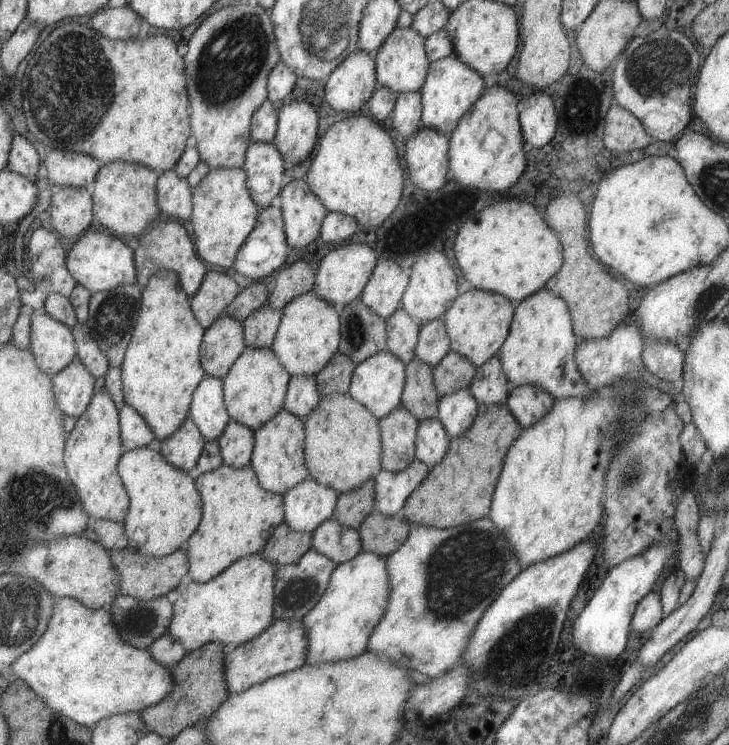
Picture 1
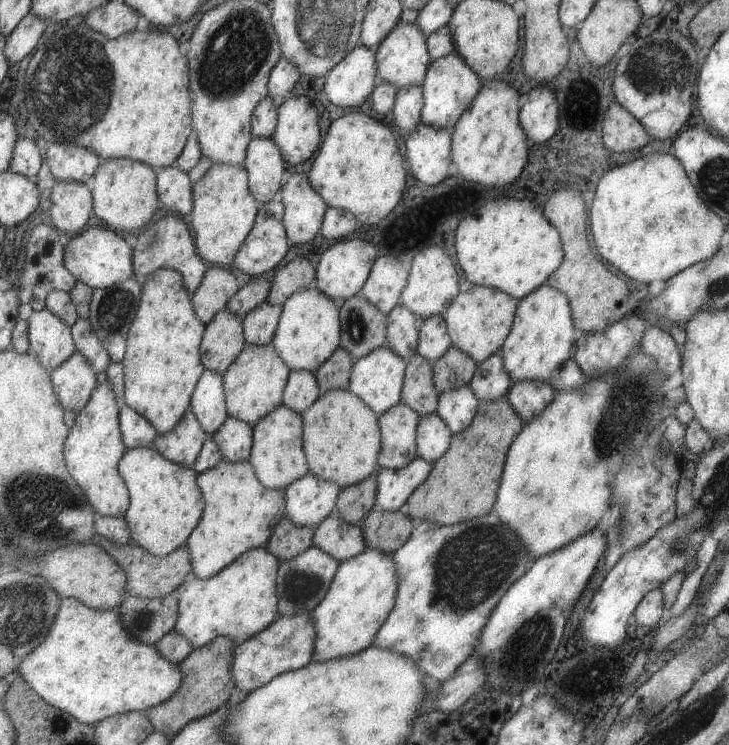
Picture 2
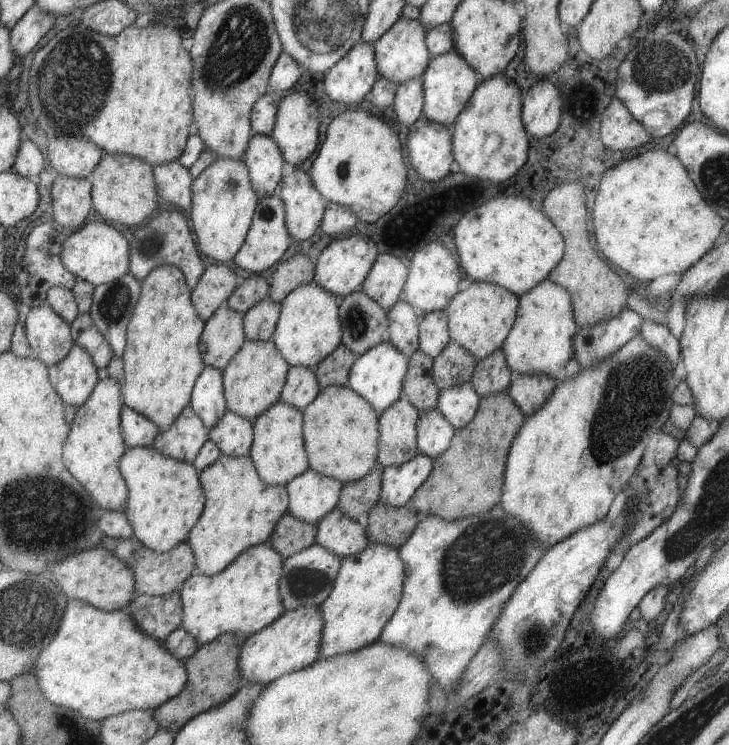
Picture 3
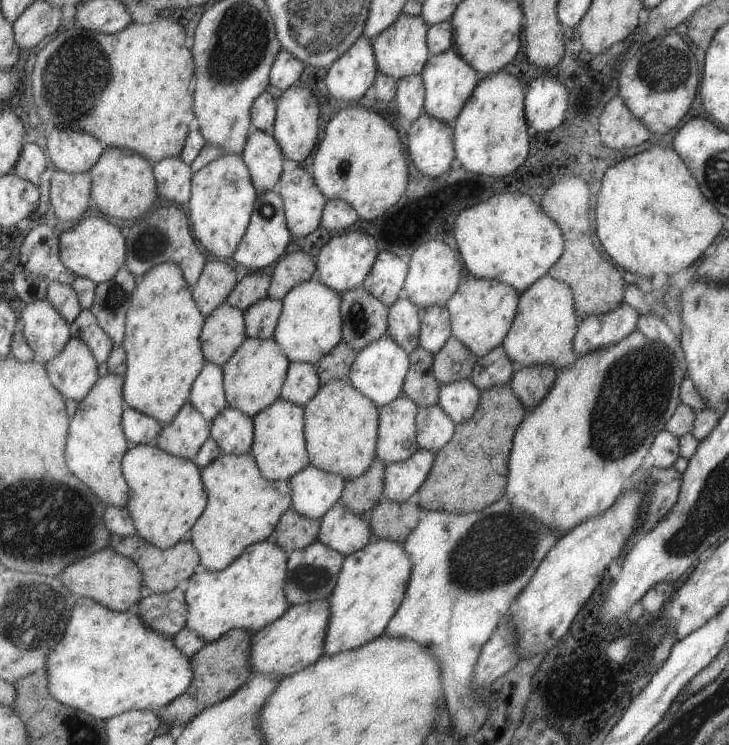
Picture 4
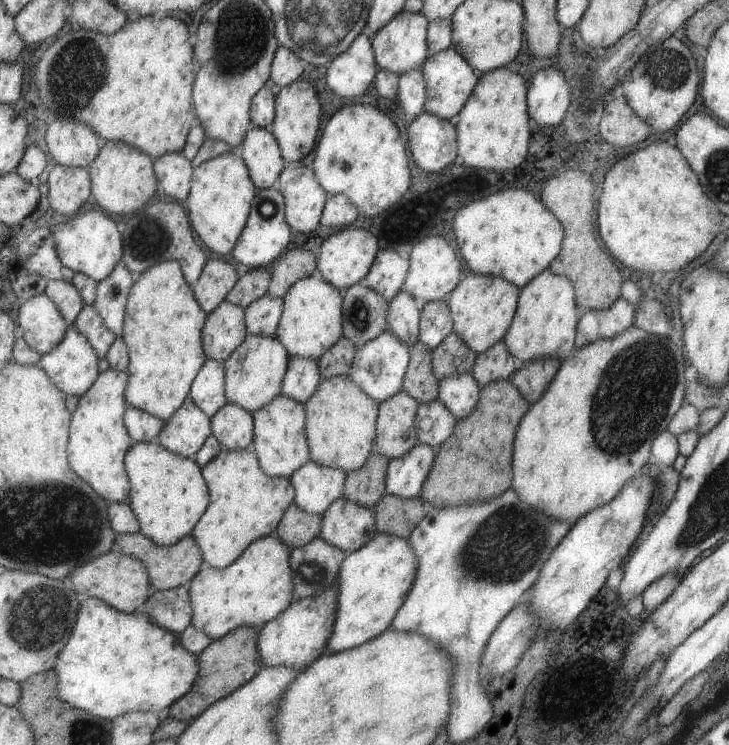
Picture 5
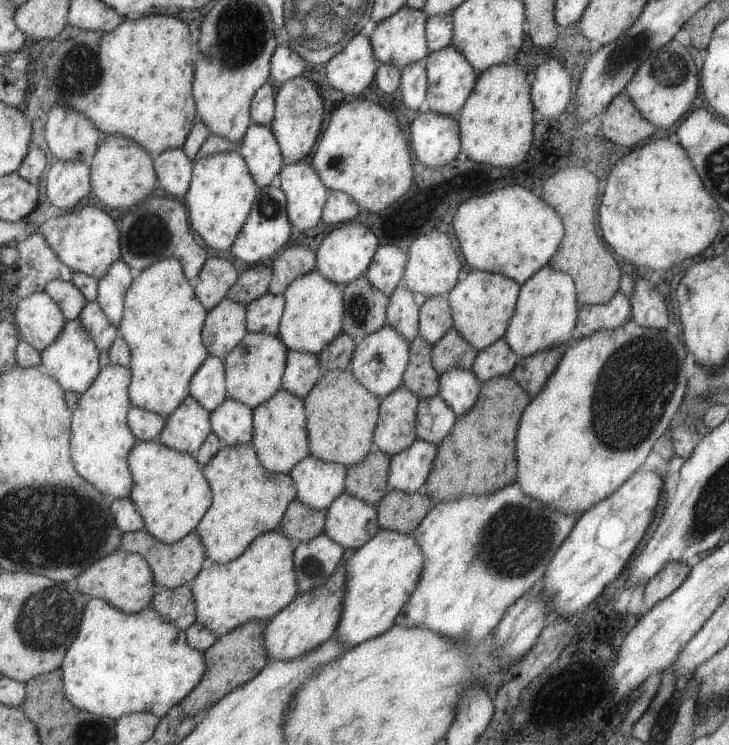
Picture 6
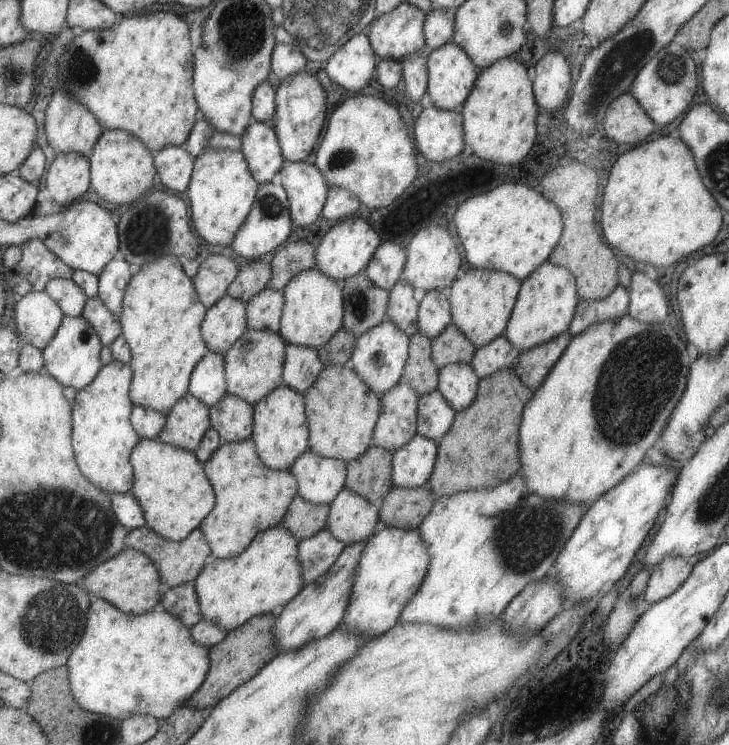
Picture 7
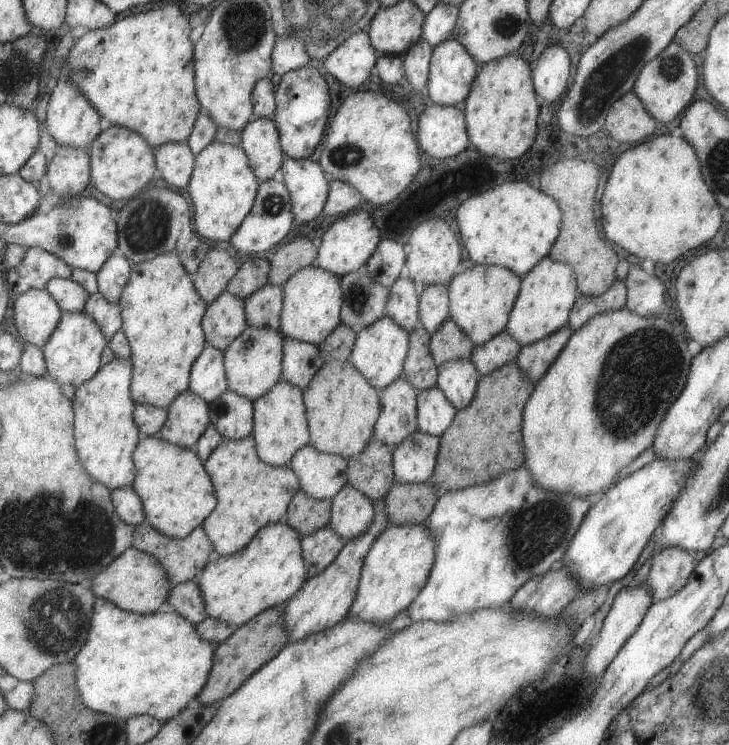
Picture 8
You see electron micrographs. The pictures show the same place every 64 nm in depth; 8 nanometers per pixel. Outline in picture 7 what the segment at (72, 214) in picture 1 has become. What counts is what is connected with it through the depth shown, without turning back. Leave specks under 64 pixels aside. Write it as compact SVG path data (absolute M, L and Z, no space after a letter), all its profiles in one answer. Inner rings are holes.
M57 152L47 168L45 184L49 199L56 202L57 207L66 206L79 199L83 192L89 190L88 159L73 152Z

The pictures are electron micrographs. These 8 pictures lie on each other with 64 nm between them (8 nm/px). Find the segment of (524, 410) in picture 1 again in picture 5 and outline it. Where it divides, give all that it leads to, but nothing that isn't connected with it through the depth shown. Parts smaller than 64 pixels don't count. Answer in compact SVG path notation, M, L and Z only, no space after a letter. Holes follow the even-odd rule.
M555 356L529 360L518 363L515 372L509 379L519 390L519 394L531 405L545 392L545 388L551 382L551 378L559 366L559 358L555 358Z

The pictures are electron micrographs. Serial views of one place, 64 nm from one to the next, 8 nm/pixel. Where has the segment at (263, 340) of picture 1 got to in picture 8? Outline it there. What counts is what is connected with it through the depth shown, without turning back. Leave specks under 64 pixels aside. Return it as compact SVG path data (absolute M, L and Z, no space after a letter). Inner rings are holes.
M269 283L255 290L244 299L244 311L247 324L257 328L278 330L282 308L282 287Z

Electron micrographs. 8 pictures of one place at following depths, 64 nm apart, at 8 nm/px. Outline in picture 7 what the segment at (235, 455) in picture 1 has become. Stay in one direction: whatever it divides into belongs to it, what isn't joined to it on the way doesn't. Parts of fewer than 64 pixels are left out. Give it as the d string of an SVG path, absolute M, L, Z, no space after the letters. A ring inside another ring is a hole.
M226 392L221 400L208 407L210 427L219 434L221 441L241 442L250 438L252 434L253 407L245 400Z

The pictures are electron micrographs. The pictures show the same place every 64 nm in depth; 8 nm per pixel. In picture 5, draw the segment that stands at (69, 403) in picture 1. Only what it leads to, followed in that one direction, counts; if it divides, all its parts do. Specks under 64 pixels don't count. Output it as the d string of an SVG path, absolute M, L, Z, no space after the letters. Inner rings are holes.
M68 324L65 330L65 336L61 338L61 342L57 342L57 346L53 346L53 350L49 350L47 354L39 357L38 366L47 374L47 378L53 382L55 386L64 395L80 397L93 384L97 378L99 370L97 369L97 354L87 339L81 332L75 330L73 324Z

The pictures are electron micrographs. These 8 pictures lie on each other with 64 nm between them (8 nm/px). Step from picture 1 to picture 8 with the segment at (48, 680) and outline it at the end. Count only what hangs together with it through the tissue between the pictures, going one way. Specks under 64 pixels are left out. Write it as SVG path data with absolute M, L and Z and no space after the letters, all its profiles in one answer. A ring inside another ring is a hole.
M95 597L87 640L73 658L75 688L83 706L89 710L125 720L137 715L149 715L164 723L196 701L209 676L215 647L213 642L201 640L195 626L175 611L137 614L121 610L104 598Z

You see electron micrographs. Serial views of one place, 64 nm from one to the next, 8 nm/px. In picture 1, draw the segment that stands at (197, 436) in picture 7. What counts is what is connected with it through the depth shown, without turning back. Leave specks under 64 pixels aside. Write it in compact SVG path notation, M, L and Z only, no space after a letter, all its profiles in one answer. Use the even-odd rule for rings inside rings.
M187 416L173 434L154 443L154 447L170 465L194 473L195 464L201 456L205 443L206 440L201 436L201 432Z

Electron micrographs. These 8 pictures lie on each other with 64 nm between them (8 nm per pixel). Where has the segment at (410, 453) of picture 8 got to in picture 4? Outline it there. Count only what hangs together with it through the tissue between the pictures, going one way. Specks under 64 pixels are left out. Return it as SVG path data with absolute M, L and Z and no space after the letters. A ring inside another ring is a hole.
M418 448L403 462L384 465L382 497L393 502L414 499L419 486L431 470L433 458L429 450Z

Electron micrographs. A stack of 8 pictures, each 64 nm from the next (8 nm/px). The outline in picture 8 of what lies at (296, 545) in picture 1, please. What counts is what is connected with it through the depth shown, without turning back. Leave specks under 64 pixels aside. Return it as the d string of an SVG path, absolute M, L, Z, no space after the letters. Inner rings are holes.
M300 489L291 497L285 513L285 523L297 530L299 537L313 534L326 526L330 517L331 499L315 500L303 494Z

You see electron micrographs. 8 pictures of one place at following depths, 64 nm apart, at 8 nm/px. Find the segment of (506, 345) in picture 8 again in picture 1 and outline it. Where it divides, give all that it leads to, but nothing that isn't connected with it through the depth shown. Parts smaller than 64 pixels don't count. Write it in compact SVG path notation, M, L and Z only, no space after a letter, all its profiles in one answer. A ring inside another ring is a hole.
M493 355L481 366L475 367L468 390L478 404L501 404L508 397L511 387L503 374L498 355Z

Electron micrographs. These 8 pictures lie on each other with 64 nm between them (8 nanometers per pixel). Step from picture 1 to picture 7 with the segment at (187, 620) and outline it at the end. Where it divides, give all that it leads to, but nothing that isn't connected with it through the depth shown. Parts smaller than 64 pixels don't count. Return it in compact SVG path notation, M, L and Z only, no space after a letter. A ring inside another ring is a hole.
M282 524L257 533L249 546L237 556L221 560L209 556L201 572L193 582L199 604L201 619L213 622L223 630L233 630L248 621L249 618L269 612L276 613L286 602L289 602L303 586L301 564L297 562L297 540Z

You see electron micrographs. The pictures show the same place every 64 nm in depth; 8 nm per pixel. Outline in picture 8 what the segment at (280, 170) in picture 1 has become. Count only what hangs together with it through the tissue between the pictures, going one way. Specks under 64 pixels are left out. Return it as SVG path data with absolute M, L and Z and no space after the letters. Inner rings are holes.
M254 117L251 122L247 122L240 131L241 150L245 152L249 166L258 181L271 179L274 172L280 168L285 156L279 145L279 134L277 126L269 117Z

